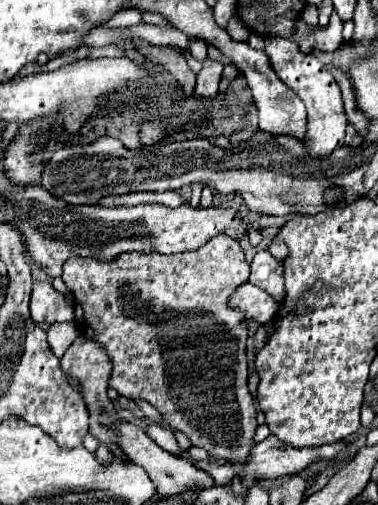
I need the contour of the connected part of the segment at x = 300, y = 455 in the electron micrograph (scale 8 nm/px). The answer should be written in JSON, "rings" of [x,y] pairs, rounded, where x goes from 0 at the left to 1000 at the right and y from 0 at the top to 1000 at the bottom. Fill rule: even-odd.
{"rings":[[[706,863],[696,875],[675,879],[669,891],[664,891],[664,907],[648,923],[627,923],[627,919],[563,919],[563,915],[548,915],[548,911],[526,911],[526,915],[511,915],[521,919],[526,927],[548,931],[569,954],[585,962],[585,958],[606,958],[616,943],[632,943],[653,962],[669,958],[669,950],[680,947],[738,947],[738,943],[759,943],[759,939],[796,939],[828,911],[844,911],[844,907],[860,907],[860,911],[881,911],[886,903],[897,903],[902,895],[918,891],[918,879],[913,875],[892,875],[892,879],[870,879],[870,883],[844,883],[839,891],[786,891],[786,887],[770,887],[770,883],[754,883],[754,875],[738,875],[733,863]]]}

